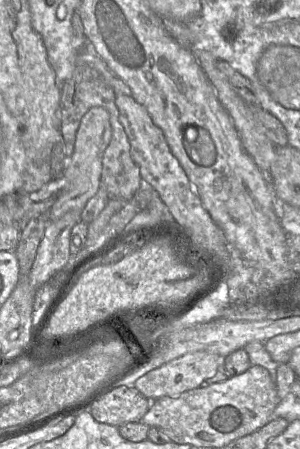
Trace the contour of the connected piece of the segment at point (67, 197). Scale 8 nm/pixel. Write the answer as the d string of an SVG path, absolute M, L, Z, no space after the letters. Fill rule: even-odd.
M103 107L91 108L83 116L78 128L73 154L67 159L62 172L65 188L49 210L49 221L57 220L73 210L83 210L87 202L98 192L101 186L103 154L111 136L110 116L107 110Z

